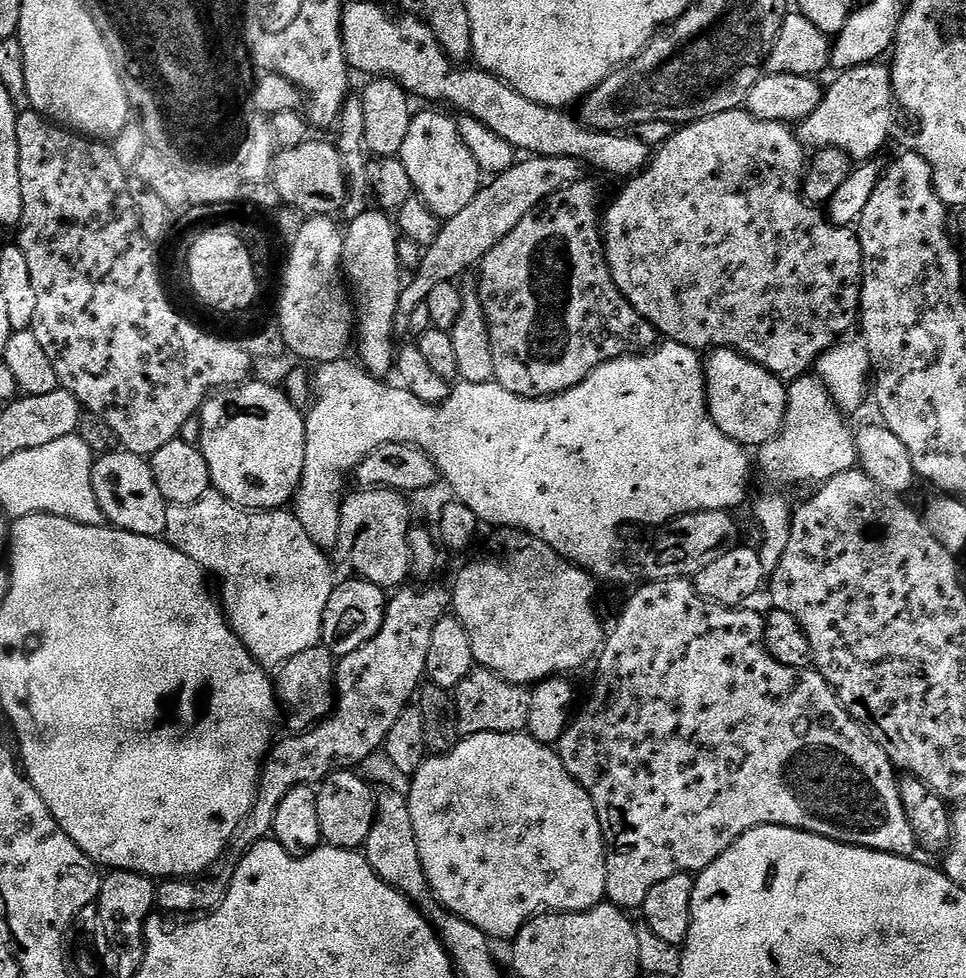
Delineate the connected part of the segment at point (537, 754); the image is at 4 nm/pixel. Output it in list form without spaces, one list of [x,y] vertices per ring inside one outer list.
[[[527,731],[514,733],[476,733],[473,736],[463,737],[463,739],[457,743],[456,747],[448,752],[429,755],[421,768],[410,777],[409,784],[412,785],[410,785],[409,788],[406,788],[406,795],[408,798],[408,805],[410,806],[410,822],[414,822],[414,838],[418,838],[418,858],[422,858],[422,870],[426,870],[426,878],[432,887],[432,895],[435,896],[449,912],[454,913],[455,916],[460,916],[470,926],[482,930],[493,941],[511,941],[520,933],[522,926],[527,924],[534,916],[546,916],[549,912],[589,912],[591,908],[596,908],[599,904],[605,903],[608,891],[606,890],[606,858],[604,857],[606,849],[604,846],[604,831],[598,822],[598,814],[594,810],[594,802],[590,798],[590,794],[566,770],[566,766],[560,761],[560,753],[555,747],[547,744],[540,744],[533,736],[528,735]]]

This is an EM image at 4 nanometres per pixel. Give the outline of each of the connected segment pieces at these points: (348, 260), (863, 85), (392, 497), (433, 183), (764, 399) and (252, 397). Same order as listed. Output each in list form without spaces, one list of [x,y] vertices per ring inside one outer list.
[[[368,208],[358,217],[354,217],[344,232],[344,249],[342,271],[350,285],[354,297],[354,328],[358,333],[360,360],[365,372],[377,378],[384,378],[394,368],[394,318],[402,287],[400,272],[402,265],[398,258],[399,241],[393,239],[388,244],[388,227],[393,227],[391,215],[376,208]]]
[[[873,62],[843,69],[840,77],[829,88],[823,89],[818,106],[805,120],[798,125],[801,144],[808,150],[821,148],[837,148],[848,153],[854,162],[875,160],[881,154],[888,135],[892,132],[892,112],[894,113],[894,97],[892,95],[892,73],[889,65],[884,62]]]
[[[365,488],[356,490],[353,496],[345,495],[340,505],[339,551],[348,552],[348,560],[356,571],[353,573],[359,579],[368,580],[371,584],[376,584],[385,590],[392,590],[403,585],[410,576],[407,536],[414,521],[412,521],[412,512],[404,500],[407,499],[401,493],[394,492],[390,488]]]
[[[417,111],[413,115],[398,159],[406,166],[406,174],[410,174],[415,195],[421,196],[441,221],[461,213],[481,190],[482,173],[478,162],[474,162],[474,154],[470,154],[466,142],[462,142],[456,120],[440,112]]]
[[[732,348],[711,349],[703,366],[708,413],[724,436],[730,437],[735,444],[756,450],[779,434],[788,405],[785,381]]]
[[[255,378],[236,385],[235,388],[217,390],[200,407],[200,440],[198,447],[210,468],[212,488],[245,510],[280,510],[293,499],[300,488],[306,462],[305,413],[291,404],[279,387],[263,384]]]

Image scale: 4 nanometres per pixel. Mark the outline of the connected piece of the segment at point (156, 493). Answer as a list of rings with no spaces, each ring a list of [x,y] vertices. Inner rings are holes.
[[[123,450],[103,453],[92,465],[92,486],[98,506],[111,527],[139,536],[160,538],[165,535],[169,505],[164,503],[158,482],[154,482],[152,465],[145,457]]]

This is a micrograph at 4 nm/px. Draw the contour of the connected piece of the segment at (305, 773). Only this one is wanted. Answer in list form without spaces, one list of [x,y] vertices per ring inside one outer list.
[[[431,586],[401,587],[391,593],[390,599],[384,606],[384,625],[354,654],[339,657],[334,668],[334,711],[332,715],[320,721],[315,728],[307,732],[288,734],[285,740],[277,739],[268,749],[264,757],[264,765],[260,768],[260,781],[256,787],[256,797],[252,809],[234,834],[227,852],[221,856],[219,862],[202,876],[195,878],[164,878],[155,885],[154,904],[161,913],[172,918],[199,918],[207,913],[215,912],[226,898],[230,890],[230,882],[236,873],[241,858],[258,843],[272,836],[274,814],[278,814],[278,806],[282,806],[282,798],[290,794],[303,784],[318,786],[330,774],[345,770],[356,770],[371,758],[375,752],[379,753],[386,742],[386,734],[390,734],[394,722],[398,722],[398,714],[402,714],[413,703],[418,689],[426,676],[426,654],[430,654],[430,634],[434,634],[434,626],[446,615],[446,596],[435,592]]]

